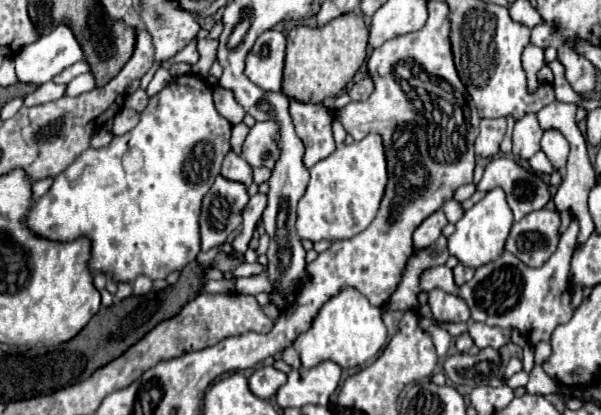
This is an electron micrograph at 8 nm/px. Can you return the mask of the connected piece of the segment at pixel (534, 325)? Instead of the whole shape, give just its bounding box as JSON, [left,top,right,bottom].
[458,218,578,344]

